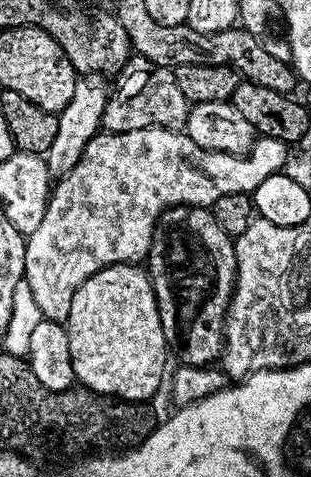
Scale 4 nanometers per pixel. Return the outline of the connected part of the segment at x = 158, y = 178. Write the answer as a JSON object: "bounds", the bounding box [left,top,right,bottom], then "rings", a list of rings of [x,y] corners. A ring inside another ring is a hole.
{"bounds":[24,129,289,322],"rings":[[[139,129],[125,133],[101,131],[82,151],[82,159],[70,175],[59,178],[48,198],[46,215],[38,231],[26,237],[26,267],[24,282],[34,294],[41,318],[67,322],[70,299],[74,291],[98,271],[111,265],[140,263],[145,260],[152,246],[152,236],[164,210],[173,205],[199,205],[210,207],[222,195],[252,194],[270,175],[281,172],[288,161],[289,146],[273,137],[260,137],[256,144],[241,155],[223,153],[198,147],[187,132],[174,129]]]}

